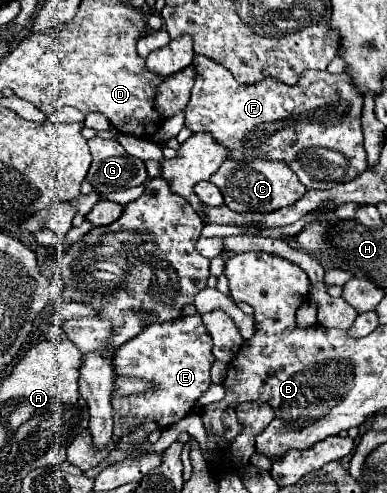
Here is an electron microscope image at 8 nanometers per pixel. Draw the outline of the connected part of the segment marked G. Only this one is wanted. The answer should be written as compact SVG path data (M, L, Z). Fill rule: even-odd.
M94 137L88 145L94 159L86 179L98 193L124 191L146 183L144 161L128 155L118 141Z

